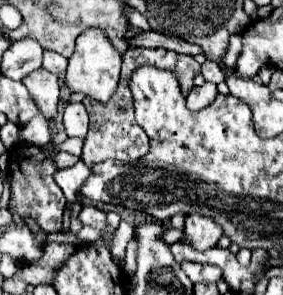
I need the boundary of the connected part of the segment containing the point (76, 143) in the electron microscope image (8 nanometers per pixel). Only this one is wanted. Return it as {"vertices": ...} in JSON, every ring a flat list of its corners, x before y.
{"vertices":[[69,137,63,143,53,147,51,145,51,150,56,148,59,152,68,152,72,155,80,157,82,153,84,139,77,137]]}

